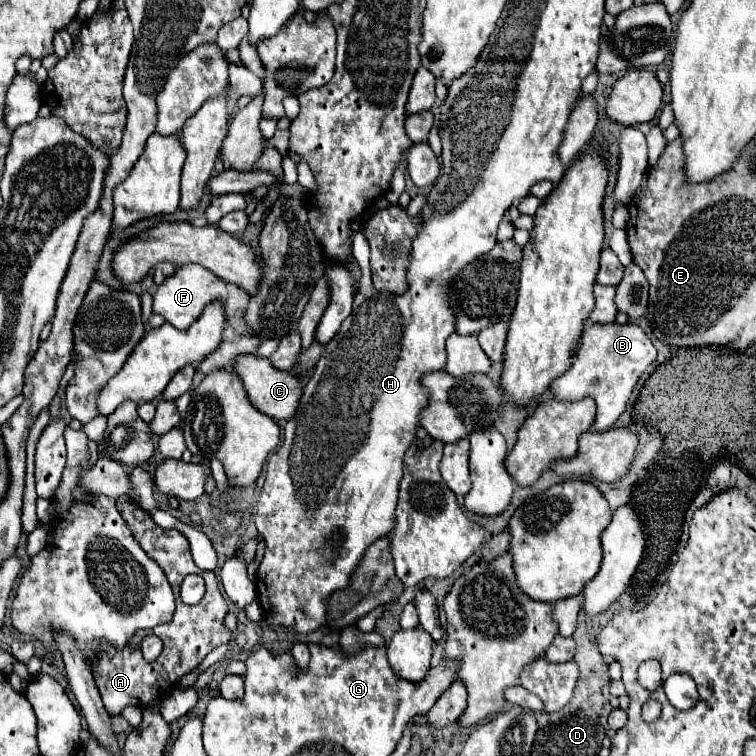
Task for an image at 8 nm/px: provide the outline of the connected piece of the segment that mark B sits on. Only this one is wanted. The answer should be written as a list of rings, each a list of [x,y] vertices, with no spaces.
[[[588,323],[582,329],[578,347],[574,351],[574,359],[576,361],[572,361],[570,369],[562,377],[554,379],[548,389],[554,393],[556,401],[580,401],[584,397],[592,397],[596,401],[596,417],[592,427],[596,431],[606,431],[624,413],[638,377],[656,359],[656,349],[648,335],[636,323]]]

